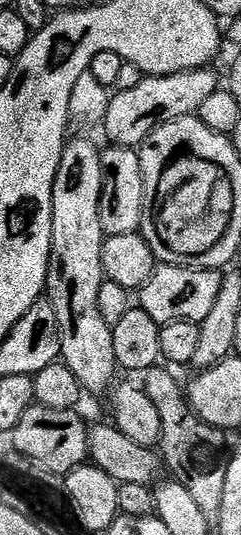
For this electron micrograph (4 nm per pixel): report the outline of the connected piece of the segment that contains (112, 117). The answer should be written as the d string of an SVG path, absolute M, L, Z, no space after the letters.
M216 68L192 69L182 73L172 73L162 77L142 76L139 87L131 87L114 92L109 99L103 120L105 137L110 146L121 145L125 149L139 147L163 123L180 117L197 114L199 107L210 95L215 95L219 87Z

